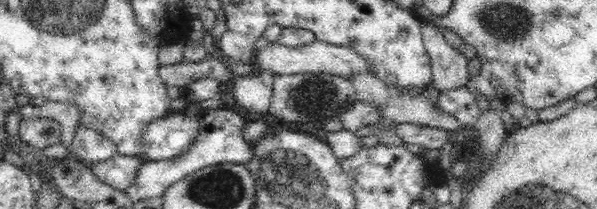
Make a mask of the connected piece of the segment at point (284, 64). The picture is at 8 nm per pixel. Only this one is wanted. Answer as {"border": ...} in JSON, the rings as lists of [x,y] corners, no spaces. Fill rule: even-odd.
{"border":[[[317,39],[299,47],[285,46],[279,44],[278,41],[273,42],[255,52],[254,62],[260,70],[271,70],[275,75],[294,75],[309,72],[311,74],[325,73],[349,79],[349,76],[353,76],[353,74],[370,74],[367,59],[359,55],[357,51]]]}

